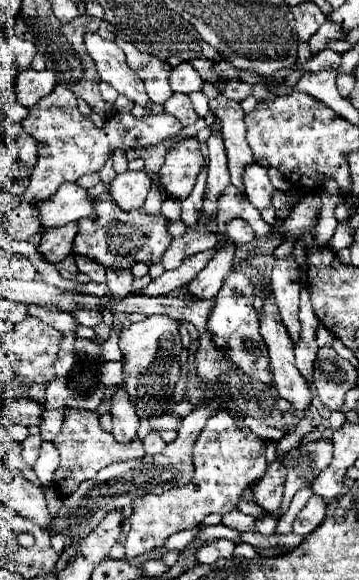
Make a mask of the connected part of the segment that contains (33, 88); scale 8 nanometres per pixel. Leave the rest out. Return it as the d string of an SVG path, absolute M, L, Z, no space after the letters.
M23 70L17 80L17 100L31 108L35 106L43 96L47 96L55 88L55 78L51 70Z

